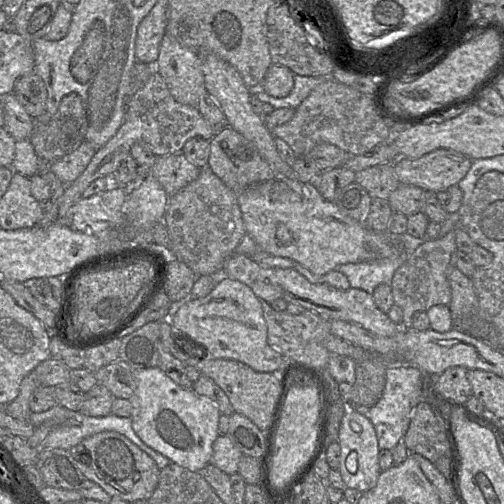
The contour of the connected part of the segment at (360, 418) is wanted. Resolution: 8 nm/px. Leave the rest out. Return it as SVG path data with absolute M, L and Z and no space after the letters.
M347 408L341 419L337 442L340 445L340 466L339 472L347 488L357 489L366 492L377 484L380 473L377 435L370 420L353 408Z

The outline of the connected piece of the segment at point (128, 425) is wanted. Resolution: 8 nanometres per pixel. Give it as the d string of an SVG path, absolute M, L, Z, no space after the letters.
M56 404L54 407L44 412L40 413L31 412L29 421L34 427L38 427L44 422L53 423L53 429L47 435L45 440L42 442L41 448L39 450L46 450L48 448L63 448L71 450L73 447L78 445L83 439L93 434L102 431L116 431L126 436L140 449L145 451L155 461L159 469L162 469L169 463L171 463L171 461L167 457L153 450L137 436L137 434L134 432L132 428L132 420L130 417L119 417L111 413L108 414L107 416L93 417L88 416L81 411L72 411Z

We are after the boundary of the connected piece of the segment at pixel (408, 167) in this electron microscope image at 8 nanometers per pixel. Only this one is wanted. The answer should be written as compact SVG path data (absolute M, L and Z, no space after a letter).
M437 149L418 159L399 157L393 162L401 184L437 193L457 185L469 171L473 160L449 149Z

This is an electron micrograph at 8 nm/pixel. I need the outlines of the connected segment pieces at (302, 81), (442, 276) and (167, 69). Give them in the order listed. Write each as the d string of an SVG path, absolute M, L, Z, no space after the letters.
M294 74L294 86L292 91L283 98L275 98L263 91L263 82L256 87L249 88L250 95L256 94L263 103L270 104L274 109L296 109L310 92L319 84L331 78L331 76L307 77Z
M455 230L435 240L427 240L417 247L408 260L394 273L391 291L394 304L403 310L402 329L409 329L415 312L427 312L435 305L448 306L451 301L451 288L448 269L452 254L457 250Z
M165 33L161 40L155 71L181 104L197 107L200 98L207 93L200 55L182 46L169 34Z

